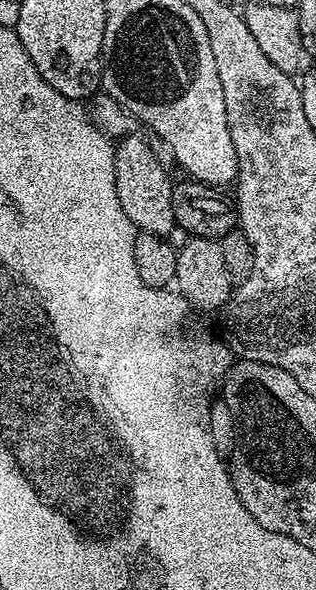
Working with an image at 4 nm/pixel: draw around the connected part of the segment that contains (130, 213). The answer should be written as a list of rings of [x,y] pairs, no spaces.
[[[137,135],[121,138],[115,146],[115,190],[118,201],[126,217],[137,227],[137,230],[150,234],[167,236],[175,224],[173,211],[173,180],[169,179],[163,165],[152,151],[151,147]]]

